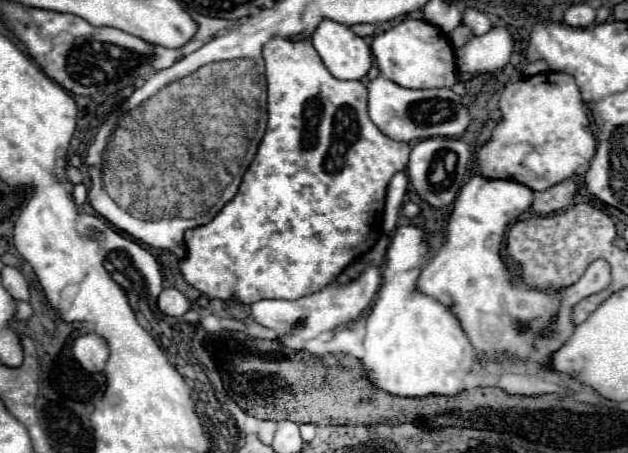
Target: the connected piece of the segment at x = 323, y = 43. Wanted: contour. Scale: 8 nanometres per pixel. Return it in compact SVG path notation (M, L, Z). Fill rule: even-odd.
M324 19L312 35L312 45L336 79L362 79L372 67L368 43L336 21Z

